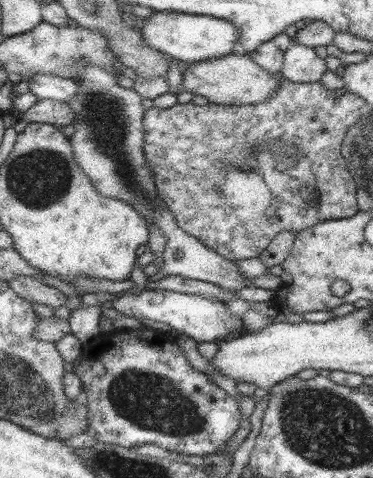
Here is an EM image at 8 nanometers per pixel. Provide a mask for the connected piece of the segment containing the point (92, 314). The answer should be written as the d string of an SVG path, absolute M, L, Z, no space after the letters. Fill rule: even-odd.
M106 305L80 306L71 311L68 325L71 333L80 340L82 345L93 341L102 333L100 327L100 313L105 310Z

